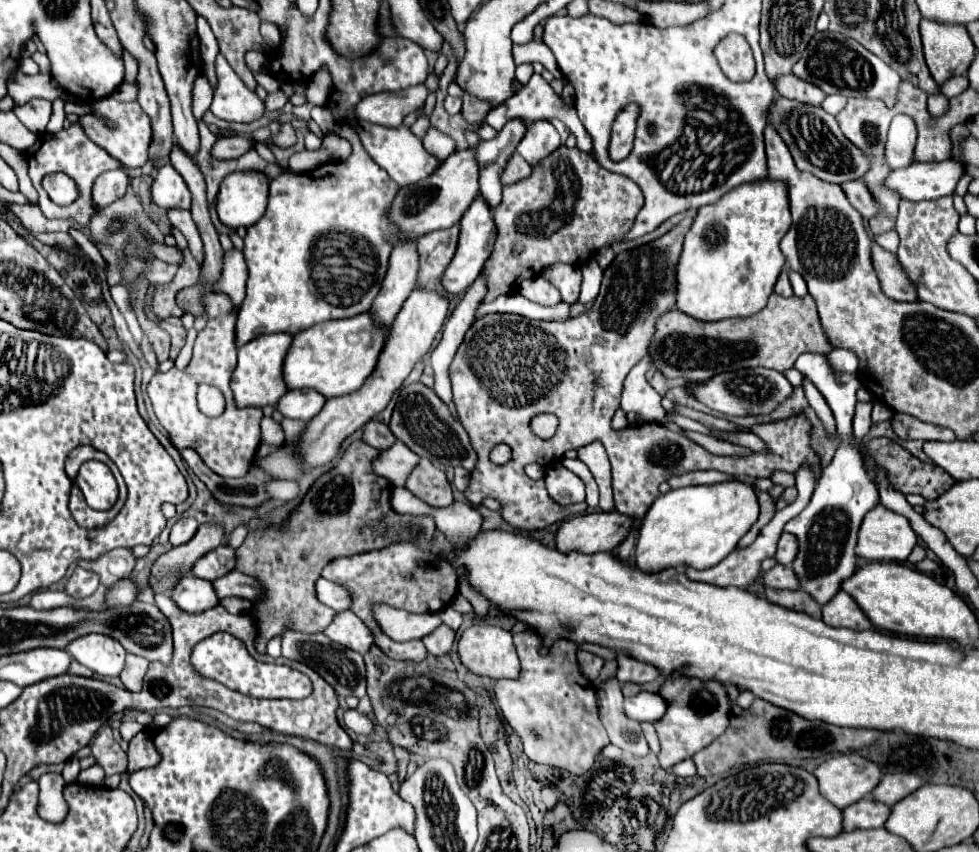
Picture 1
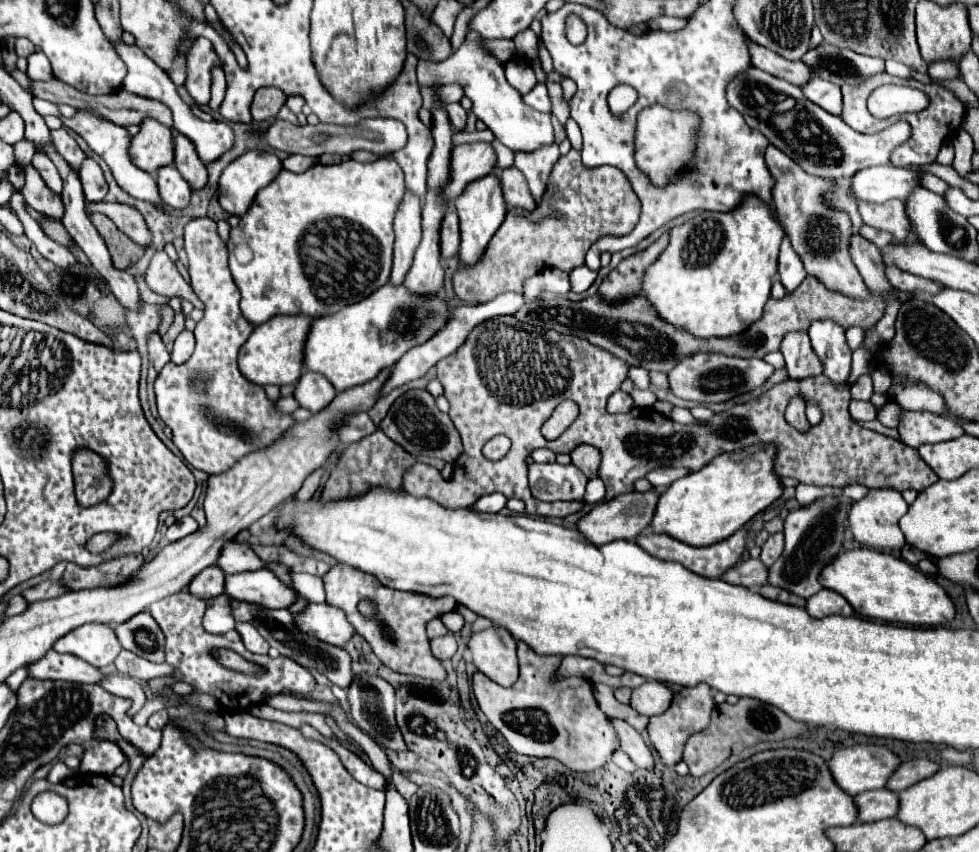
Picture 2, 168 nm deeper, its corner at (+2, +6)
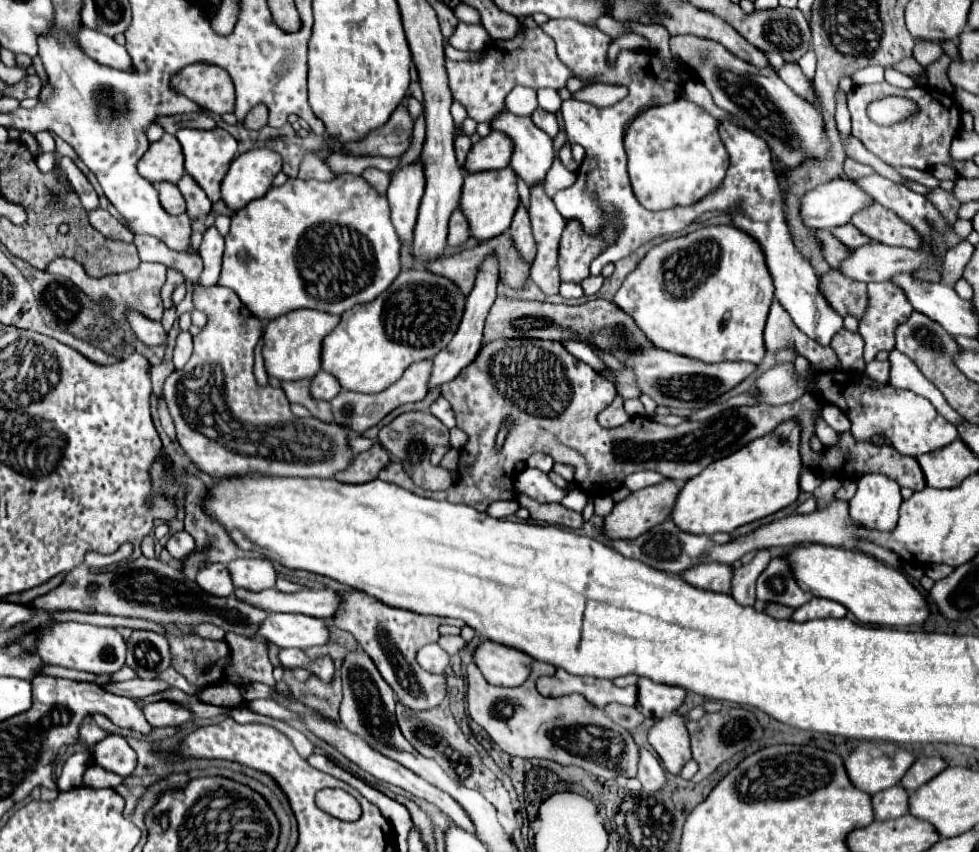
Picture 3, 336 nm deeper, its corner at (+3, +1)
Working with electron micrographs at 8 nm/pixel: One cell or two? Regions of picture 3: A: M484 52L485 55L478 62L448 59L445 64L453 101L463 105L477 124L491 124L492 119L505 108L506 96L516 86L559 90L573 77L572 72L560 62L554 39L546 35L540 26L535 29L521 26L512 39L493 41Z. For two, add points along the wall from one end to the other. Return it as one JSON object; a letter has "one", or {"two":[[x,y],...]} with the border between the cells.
{"A":"one"}

